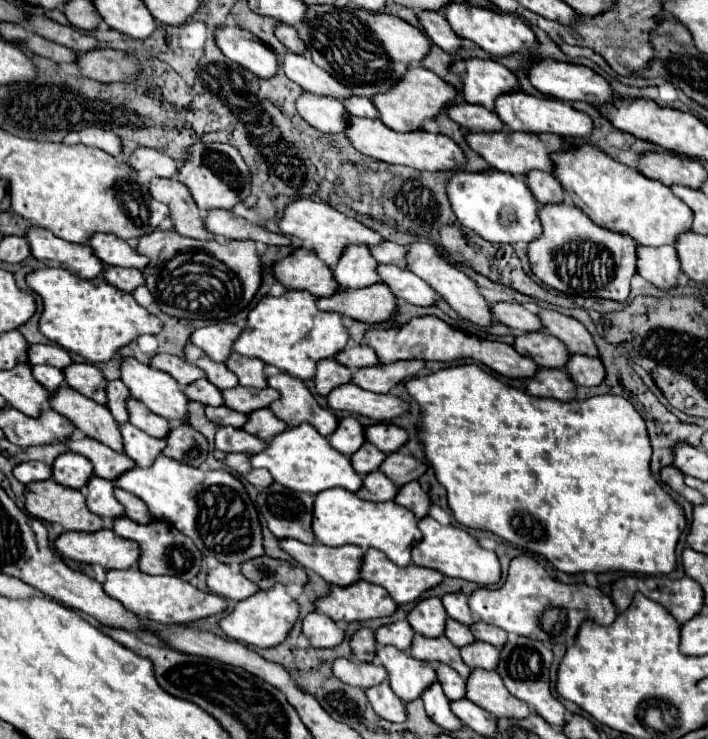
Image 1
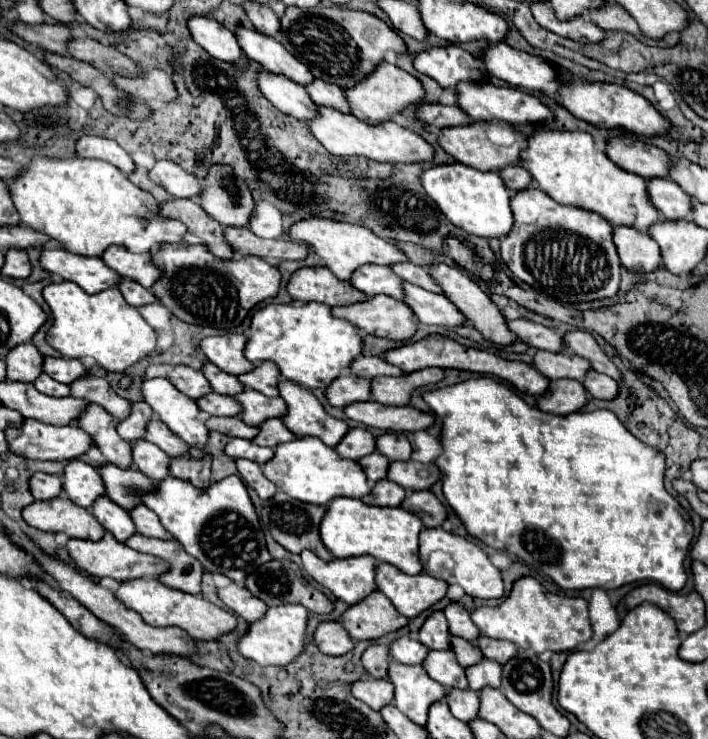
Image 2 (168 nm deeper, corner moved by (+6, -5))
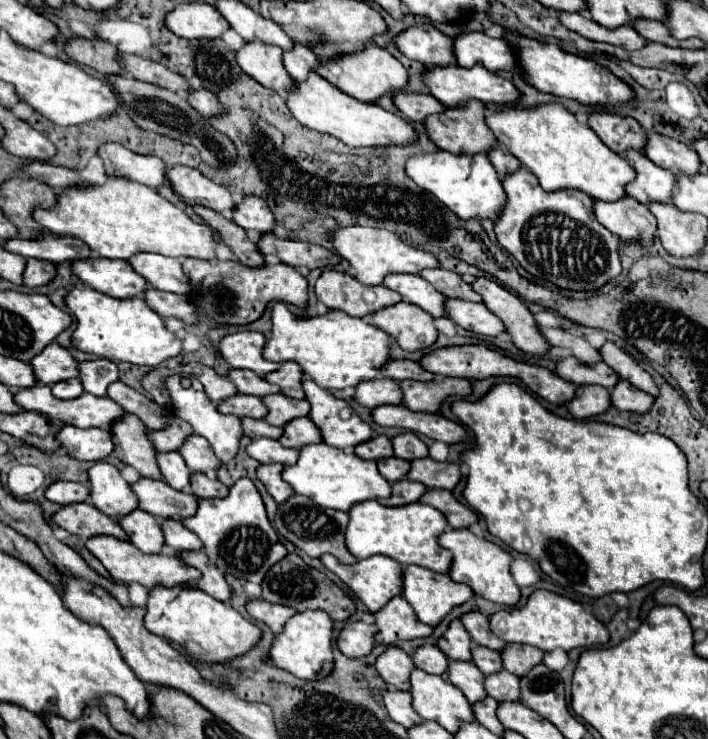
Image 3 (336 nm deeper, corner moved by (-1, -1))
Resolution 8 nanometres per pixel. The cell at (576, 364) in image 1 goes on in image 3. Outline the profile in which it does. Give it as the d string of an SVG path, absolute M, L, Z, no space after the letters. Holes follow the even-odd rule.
M619 381L617 383L617 387L611 391L611 401L621 411L641 413L641 415L645 411L649 411L649 407L653 407L653 397L643 393L643 391L637 391L627 381Z

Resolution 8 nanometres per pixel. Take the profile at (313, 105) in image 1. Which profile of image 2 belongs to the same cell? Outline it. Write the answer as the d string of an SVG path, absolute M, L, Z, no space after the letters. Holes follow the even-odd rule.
M262 73L258 77L258 85L264 97L276 109L280 109L286 115L292 115L302 123L308 123L318 113L318 105L306 95L306 89L282 75Z

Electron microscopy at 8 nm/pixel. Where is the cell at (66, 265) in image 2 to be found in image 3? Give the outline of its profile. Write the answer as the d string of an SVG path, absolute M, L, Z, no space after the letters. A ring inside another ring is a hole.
M85 259L71 263L71 269L83 283L109 297L133 299L147 289L147 281L123 259Z

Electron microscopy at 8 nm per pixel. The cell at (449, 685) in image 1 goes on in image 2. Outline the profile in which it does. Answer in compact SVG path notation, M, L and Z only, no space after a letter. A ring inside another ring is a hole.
M448 689L446 691L446 699L444 699L450 707L450 711L454 713L454 717L458 717L460 721L470 721L478 717L478 693L470 691L470 689Z

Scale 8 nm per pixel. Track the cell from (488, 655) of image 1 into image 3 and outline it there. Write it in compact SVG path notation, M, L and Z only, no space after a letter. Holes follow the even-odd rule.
M509 671L487 675L485 689L487 689L487 695L497 701L521 701L519 679Z

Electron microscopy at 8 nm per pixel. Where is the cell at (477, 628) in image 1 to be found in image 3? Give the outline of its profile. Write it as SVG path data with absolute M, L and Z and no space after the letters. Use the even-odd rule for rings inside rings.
M509 645L503 653L503 665L509 673L521 677L525 675L525 671L529 671L529 667L535 667L537 663L543 661L543 651L537 647L529 647L529 645Z

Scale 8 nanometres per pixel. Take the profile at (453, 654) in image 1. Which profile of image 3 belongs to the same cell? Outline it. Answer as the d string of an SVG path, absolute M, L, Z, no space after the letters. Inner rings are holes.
M451 661L449 671L447 671L447 679L459 687L465 697L469 699L469 703L477 703L483 701L485 695L485 675L475 667L475 663L463 663L463 661Z

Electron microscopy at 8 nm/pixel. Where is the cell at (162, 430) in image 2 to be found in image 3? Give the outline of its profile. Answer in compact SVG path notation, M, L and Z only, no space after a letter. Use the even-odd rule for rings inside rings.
M191 435L185 445L179 449L179 453L183 455L187 467L193 473L207 473L213 475L223 463L215 457L213 449L209 447L209 441L199 437L199 435Z

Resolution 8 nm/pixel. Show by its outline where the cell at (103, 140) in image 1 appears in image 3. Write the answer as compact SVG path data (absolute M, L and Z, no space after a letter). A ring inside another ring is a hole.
M107 143L99 149L109 177L123 177L151 189L167 185L167 165L159 157L137 155L119 143Z

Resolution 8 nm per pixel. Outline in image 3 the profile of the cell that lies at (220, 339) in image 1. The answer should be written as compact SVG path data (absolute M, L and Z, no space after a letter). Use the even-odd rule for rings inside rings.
M239 331L233 335L227 335L219 343L219 351L225 357L225 361L235 369L251 369L259 377L265 377L267 373L273 373L281 367L281 363L273 363L263 359L263 347L267 337L257 331Z

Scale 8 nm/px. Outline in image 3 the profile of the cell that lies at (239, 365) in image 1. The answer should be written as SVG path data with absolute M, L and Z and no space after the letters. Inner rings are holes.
M287 361L281 363L281 371L273 371L265 377L269 383L275 383L281 387L281 393L293 399L303 399L305 393L301 391L301 379L303 379L303 371L299 367L299 363Z

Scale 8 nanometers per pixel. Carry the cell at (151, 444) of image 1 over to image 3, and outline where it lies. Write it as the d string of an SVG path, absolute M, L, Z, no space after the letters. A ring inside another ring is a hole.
M157 453L157 463L159 463L159 469L161 469L165 481L171 487L175 487L177 491L189 489L191 471L179 453Z

